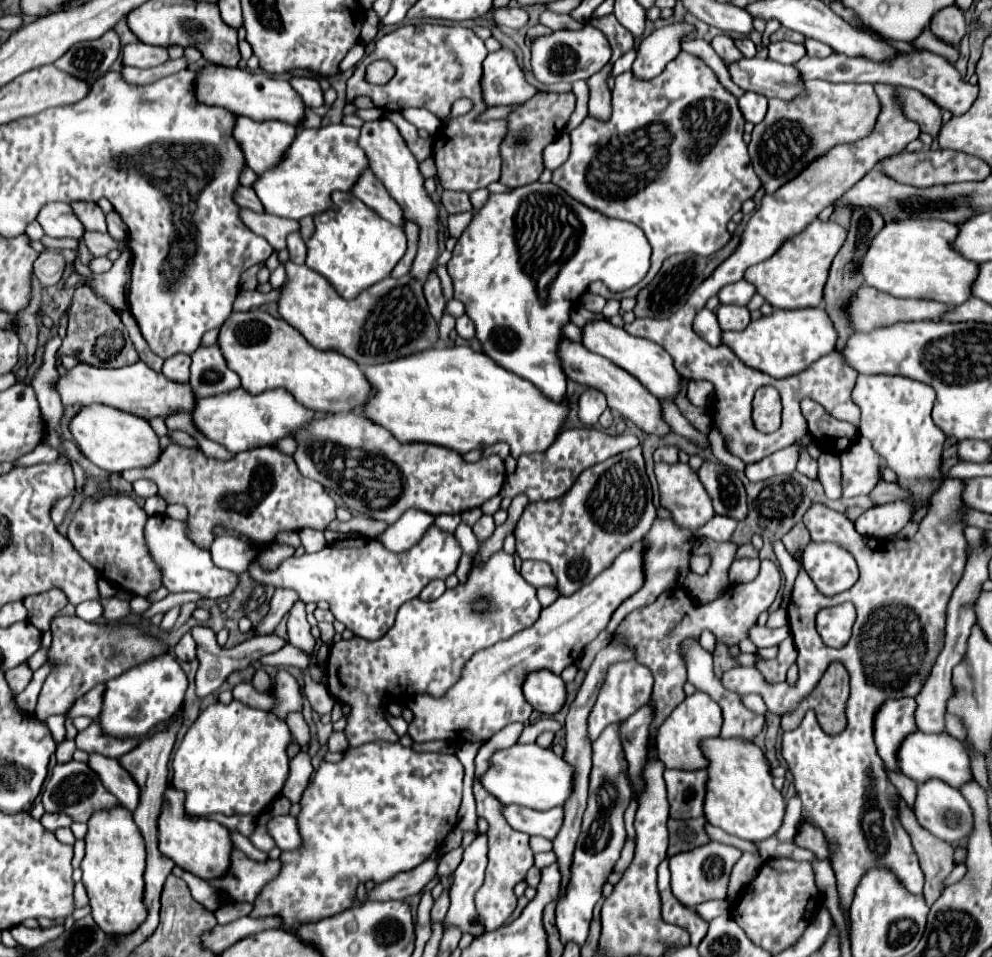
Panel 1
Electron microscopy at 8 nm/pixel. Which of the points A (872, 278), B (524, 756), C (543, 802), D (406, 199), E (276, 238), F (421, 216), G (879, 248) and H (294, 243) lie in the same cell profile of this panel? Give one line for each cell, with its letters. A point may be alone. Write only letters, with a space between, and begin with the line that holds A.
A G
B C
D F
E
H

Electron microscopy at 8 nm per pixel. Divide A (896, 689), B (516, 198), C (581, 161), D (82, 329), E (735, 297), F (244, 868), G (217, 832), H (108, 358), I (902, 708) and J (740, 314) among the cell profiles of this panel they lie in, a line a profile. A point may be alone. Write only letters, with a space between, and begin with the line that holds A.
A
B
C
D H
E
F
G
I
J

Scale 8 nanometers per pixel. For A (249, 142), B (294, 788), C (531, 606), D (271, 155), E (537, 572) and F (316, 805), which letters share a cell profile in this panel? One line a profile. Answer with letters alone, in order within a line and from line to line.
A D
B
C
E
F

